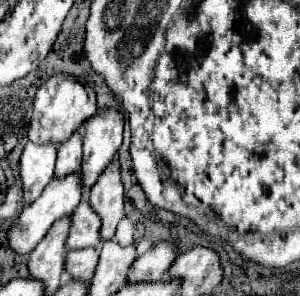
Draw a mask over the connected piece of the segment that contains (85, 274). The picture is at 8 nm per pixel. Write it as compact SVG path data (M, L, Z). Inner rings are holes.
M81 248L81 250L69 250L67 254L67 272L75 280L91 280L91 276L97 270L99 254L95 248Z

